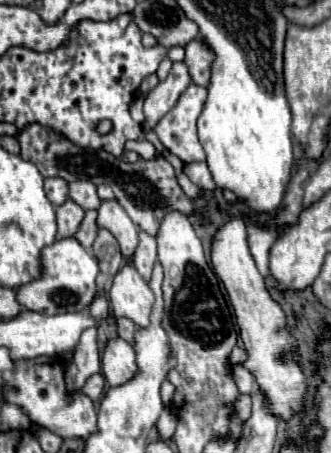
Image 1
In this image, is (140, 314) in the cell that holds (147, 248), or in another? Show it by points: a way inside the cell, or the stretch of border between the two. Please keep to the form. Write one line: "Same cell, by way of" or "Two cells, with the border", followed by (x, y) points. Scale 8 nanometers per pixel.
Two cells, with the border (132, 263), (134, 264), (136, 271), (138, 271), (138, 273), (142, 276), (142, 279), (144, 279), (144, 281), (146, 281), (147, 284), (149, 284)

